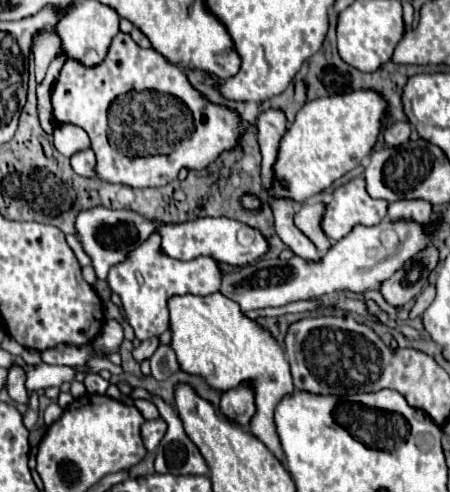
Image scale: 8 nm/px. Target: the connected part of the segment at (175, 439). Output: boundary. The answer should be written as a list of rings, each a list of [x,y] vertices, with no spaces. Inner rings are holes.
[[[144,388],[132,390],[130,398],[136,400],[138,396],[152,400],[156,404],[156,408],[160,410],[160,416],[168,424],[164,440],[160,440],[160,448],[156,448],[156,460],[154,460],[156,472],[174,474],[174,476],[208,474],[208,466],[206,466],[200,450],[196,448],[196,444],[184,432],[182,420],[176,414],[176,410],[170,404],[166,404],[162,398],[148,394]]]

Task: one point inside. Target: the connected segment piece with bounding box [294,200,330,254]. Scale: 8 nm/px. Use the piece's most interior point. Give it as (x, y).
(308, 218)

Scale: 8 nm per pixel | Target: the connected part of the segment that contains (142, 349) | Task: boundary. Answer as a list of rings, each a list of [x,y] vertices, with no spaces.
[[[154,336],[154,338],[148,338],[148,340],[144,340],[138,348],[134,348],[132,350],[132,358],[140,364],[140,362],[144,362],[144,360],[150,360],[150,356],[154,354],[154,350],[158,348],[158,338]]]

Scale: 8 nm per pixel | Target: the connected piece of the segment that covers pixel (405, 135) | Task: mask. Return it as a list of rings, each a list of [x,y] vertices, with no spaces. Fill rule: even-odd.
[[[394,122],[384,130],[386,146],[400,146],[410,138],[410,124],[408,122]]]

